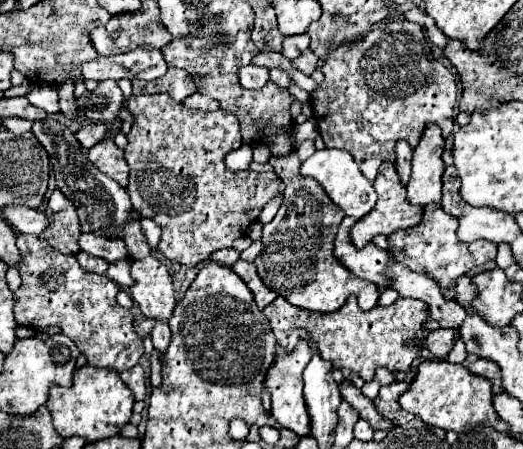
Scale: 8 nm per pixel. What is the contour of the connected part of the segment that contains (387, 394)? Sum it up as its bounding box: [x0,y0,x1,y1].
[373,381,415,425]

